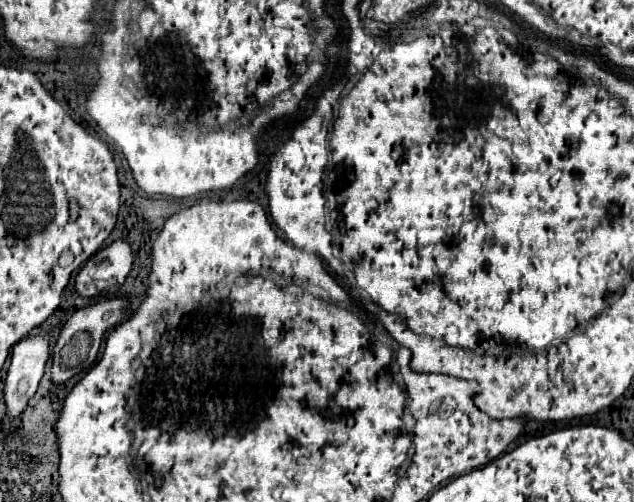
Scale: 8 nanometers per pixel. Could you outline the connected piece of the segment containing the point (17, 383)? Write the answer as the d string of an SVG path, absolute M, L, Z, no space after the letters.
M44 334L28 336L14 346L4 386L6 416L10 420L18 418L28 406L30 398L36 394L48 356L50 344Z

